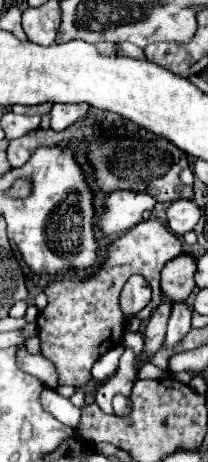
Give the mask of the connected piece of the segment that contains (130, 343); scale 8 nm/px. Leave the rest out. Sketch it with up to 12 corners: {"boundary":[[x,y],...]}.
{"boundary":[[124,333],[124,349],[144,349],[142,333]]}

